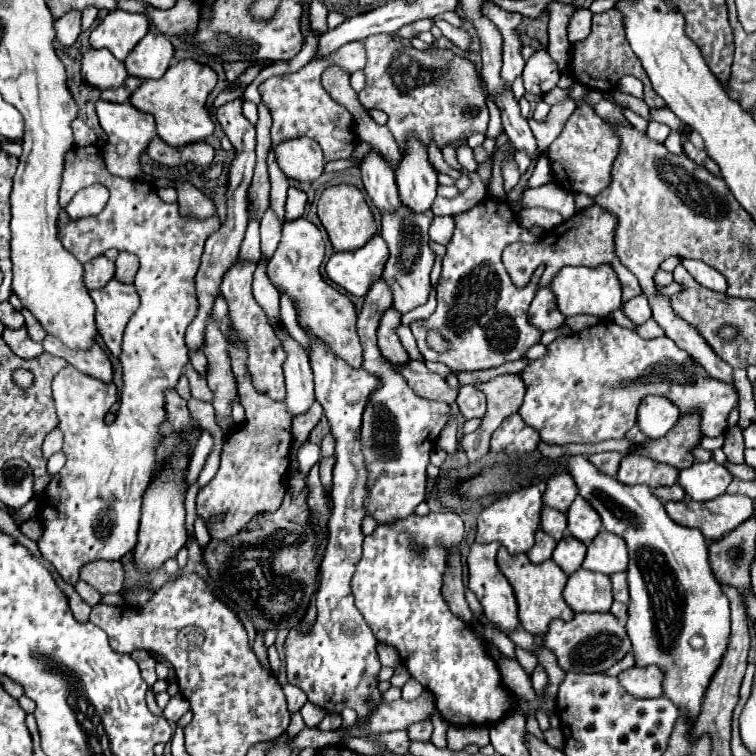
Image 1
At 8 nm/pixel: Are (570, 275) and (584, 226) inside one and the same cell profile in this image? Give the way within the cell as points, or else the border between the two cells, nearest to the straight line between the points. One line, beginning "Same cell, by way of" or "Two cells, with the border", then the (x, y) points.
Two cells, with the border (550, 285), (553, 278), (559, 273), (559, 270), (565, 266), (596, 268), (598, 265), (610, 264), (621, 281), (622, 303)

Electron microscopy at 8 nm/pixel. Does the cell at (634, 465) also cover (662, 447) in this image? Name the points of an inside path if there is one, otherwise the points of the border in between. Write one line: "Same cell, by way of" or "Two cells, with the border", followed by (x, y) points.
Two cells, with the border (633, 454), (644, 456), (645, 458), (656, 460), (657, 462), (670, 464), (671, 466), (673, 466), (673, 468), (676, 468), (680, 471)

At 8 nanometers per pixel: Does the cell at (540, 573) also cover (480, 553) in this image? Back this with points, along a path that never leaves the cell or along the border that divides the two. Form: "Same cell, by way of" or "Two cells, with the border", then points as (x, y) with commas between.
Two cells, with the border (502, 545), (496, 555), (497, 566), (505, 575), (505, 578), (507, 578), (508, 583), (513, 587), (515, 598), (517, 599), (520, 627)

